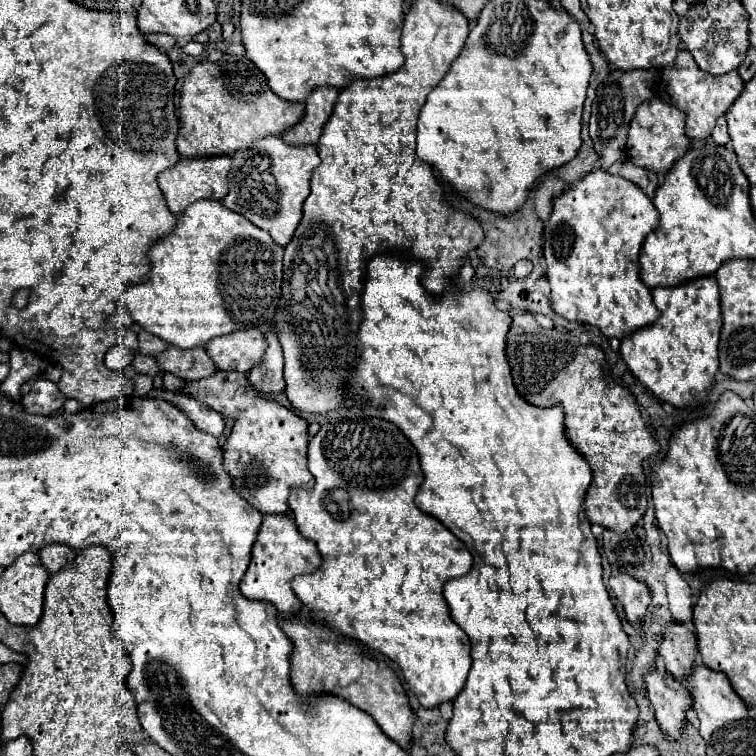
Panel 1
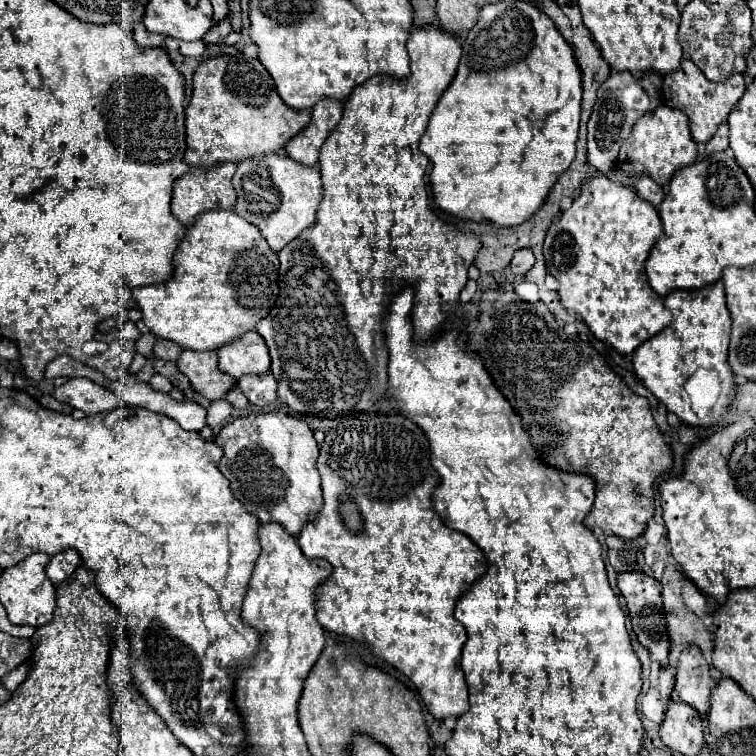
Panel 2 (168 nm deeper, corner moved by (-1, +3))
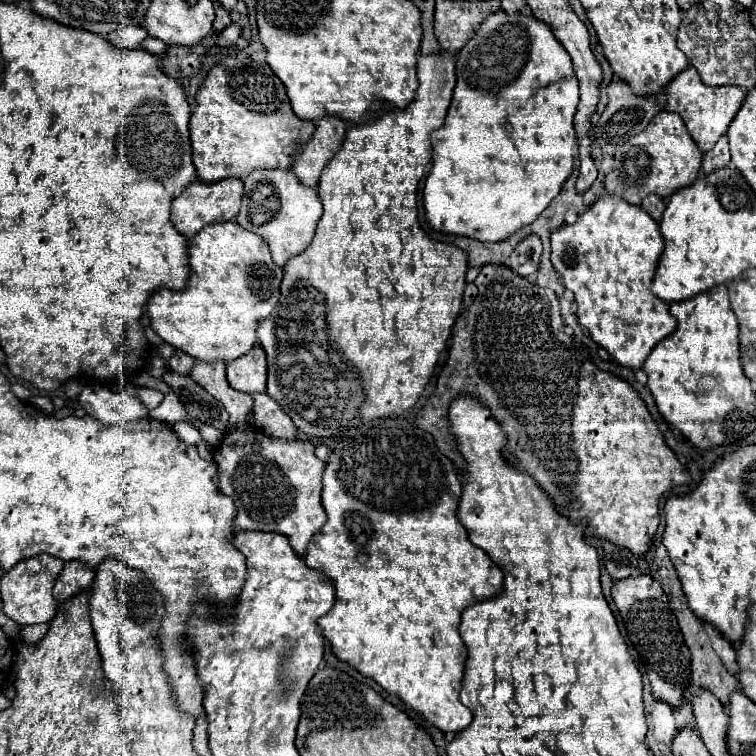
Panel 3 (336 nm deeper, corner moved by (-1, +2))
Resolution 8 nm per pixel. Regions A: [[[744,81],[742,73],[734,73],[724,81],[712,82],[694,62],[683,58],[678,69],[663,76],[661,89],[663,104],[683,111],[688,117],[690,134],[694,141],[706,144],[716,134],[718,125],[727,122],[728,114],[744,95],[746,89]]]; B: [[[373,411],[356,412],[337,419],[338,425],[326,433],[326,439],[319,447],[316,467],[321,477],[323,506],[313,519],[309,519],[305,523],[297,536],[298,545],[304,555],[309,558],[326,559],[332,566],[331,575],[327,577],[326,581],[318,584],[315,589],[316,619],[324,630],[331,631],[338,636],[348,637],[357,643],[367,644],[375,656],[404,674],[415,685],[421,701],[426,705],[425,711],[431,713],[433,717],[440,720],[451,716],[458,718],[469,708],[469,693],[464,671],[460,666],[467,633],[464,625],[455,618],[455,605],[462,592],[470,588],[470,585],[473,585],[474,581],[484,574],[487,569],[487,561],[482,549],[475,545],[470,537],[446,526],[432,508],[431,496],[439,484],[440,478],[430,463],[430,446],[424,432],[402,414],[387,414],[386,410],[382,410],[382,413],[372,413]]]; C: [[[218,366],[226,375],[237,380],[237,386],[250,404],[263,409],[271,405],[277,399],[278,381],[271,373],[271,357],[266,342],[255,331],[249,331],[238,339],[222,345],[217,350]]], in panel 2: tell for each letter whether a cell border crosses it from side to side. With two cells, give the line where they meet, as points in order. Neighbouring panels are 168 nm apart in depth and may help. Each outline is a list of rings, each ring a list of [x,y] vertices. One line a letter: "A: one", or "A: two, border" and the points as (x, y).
A: one
B: one
C: two, border (270, 372), (242, 374), (236, 379)

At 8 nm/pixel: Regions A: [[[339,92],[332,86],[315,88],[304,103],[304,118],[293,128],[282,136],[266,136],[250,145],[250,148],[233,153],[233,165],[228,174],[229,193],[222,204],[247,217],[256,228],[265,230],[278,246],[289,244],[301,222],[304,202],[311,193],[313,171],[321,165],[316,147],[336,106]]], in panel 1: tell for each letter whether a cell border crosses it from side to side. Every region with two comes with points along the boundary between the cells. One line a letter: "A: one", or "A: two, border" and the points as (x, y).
A: two, border (282, 136), (281, 138), (290, 145), (311, 144), (316, 146)

